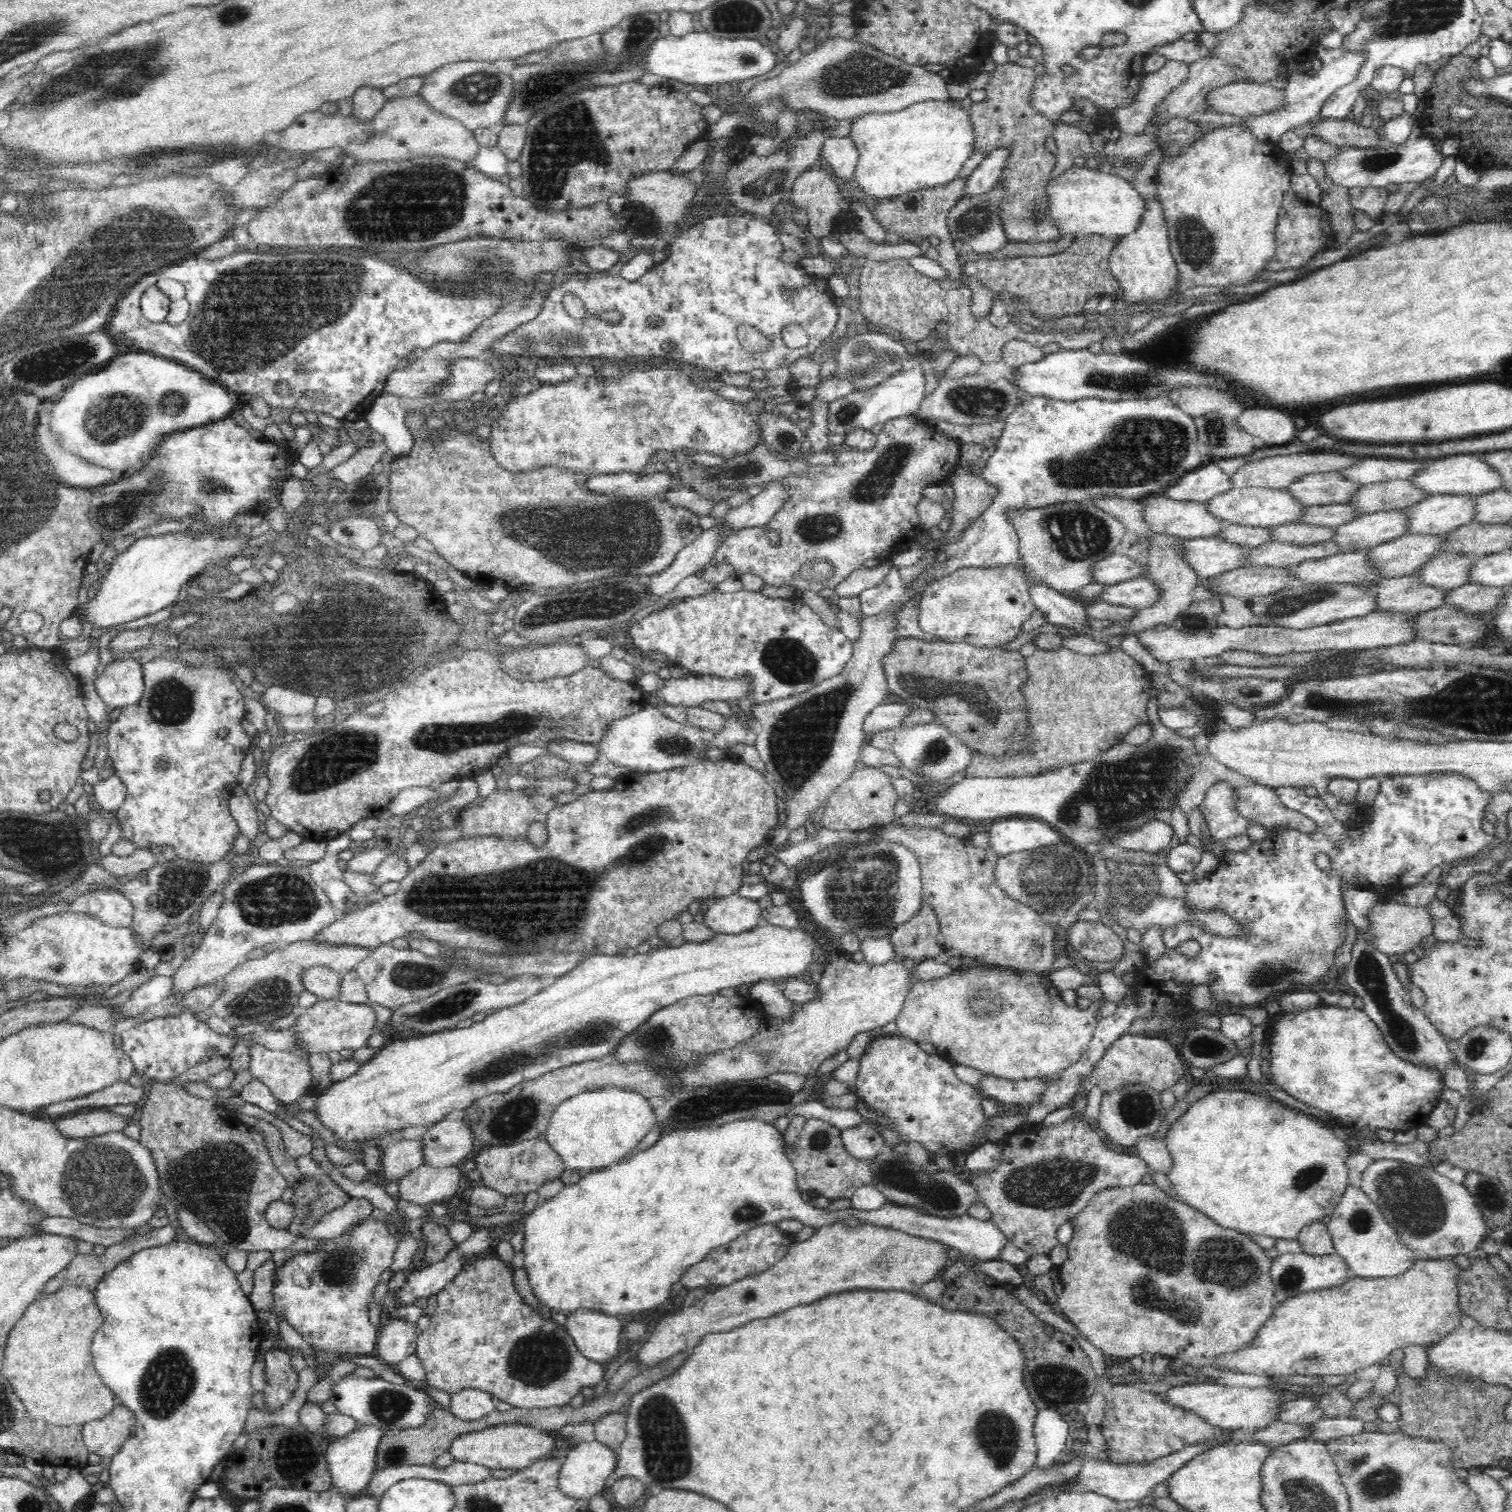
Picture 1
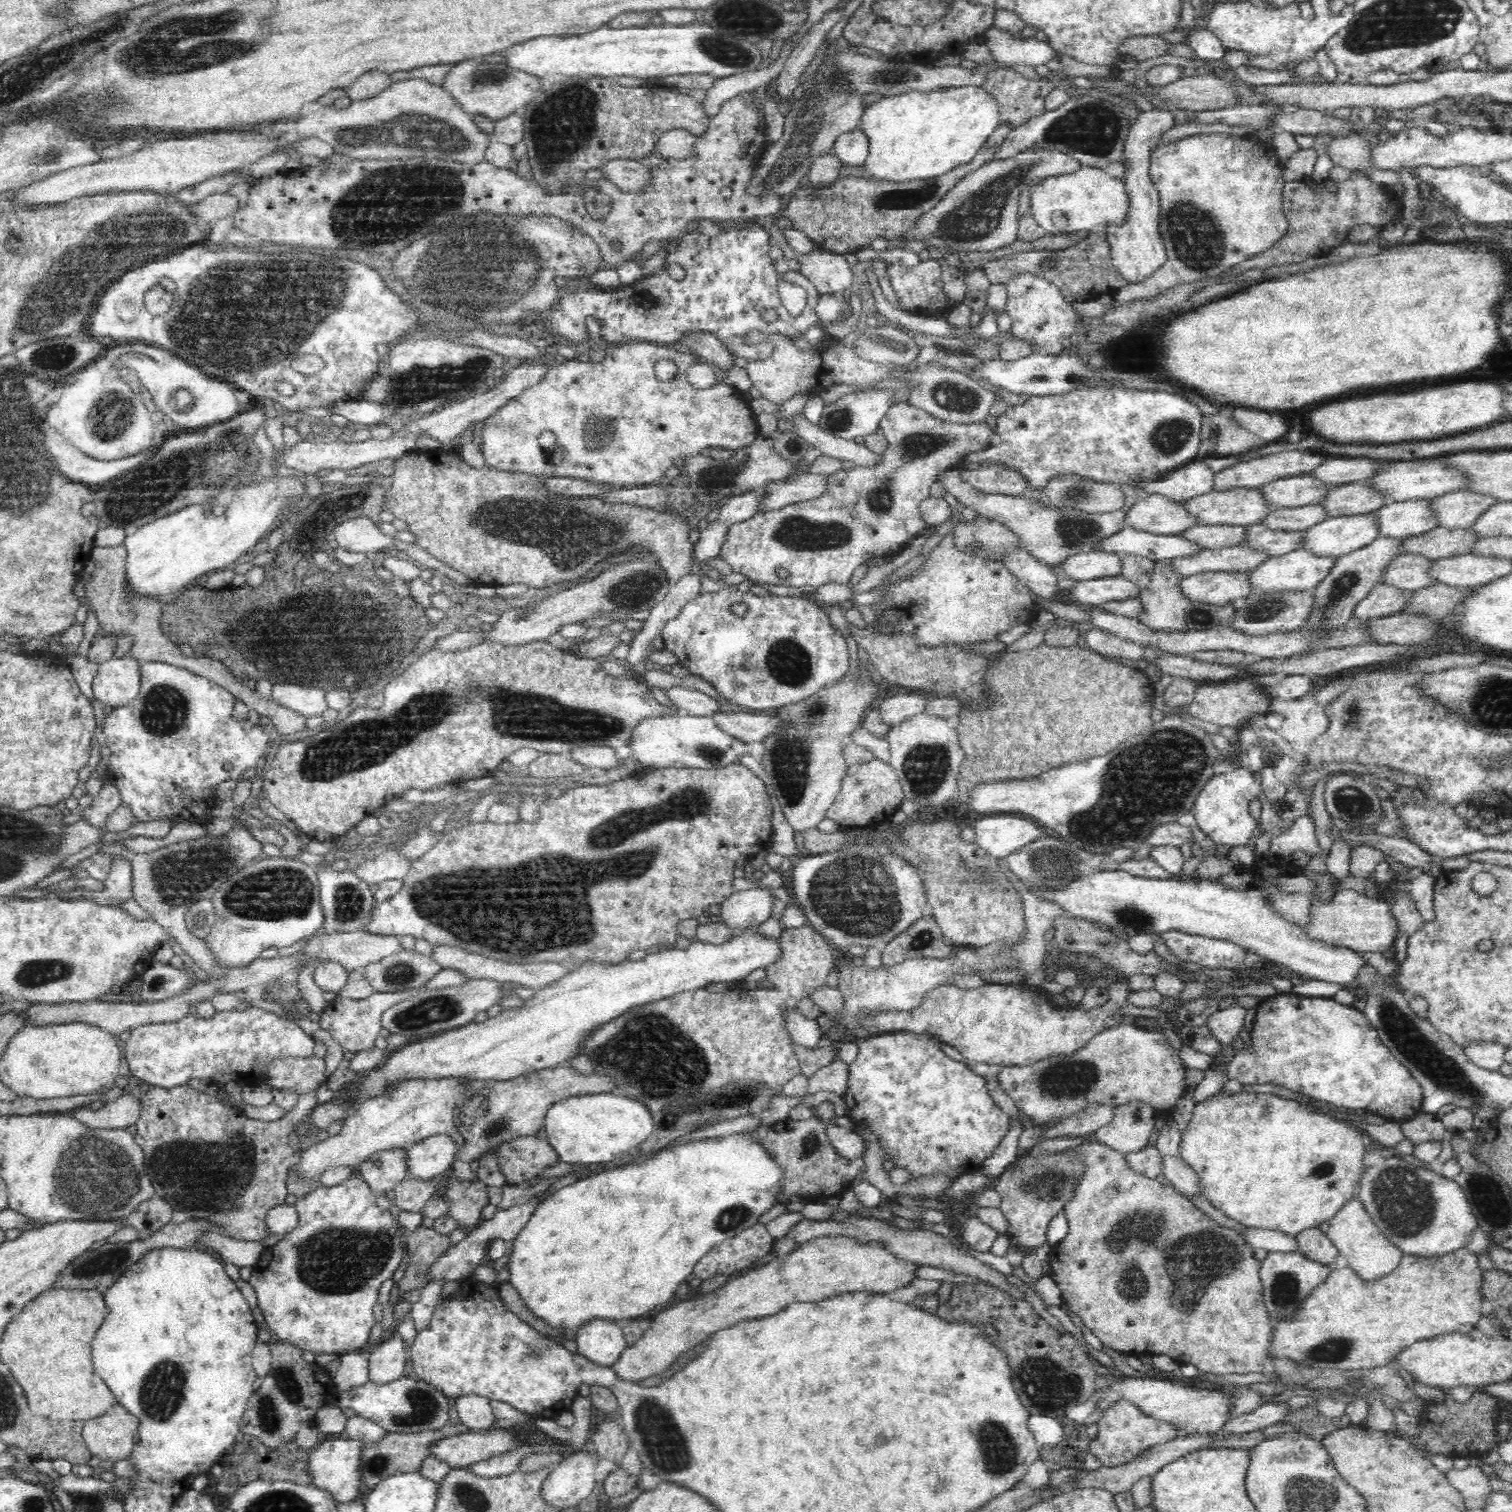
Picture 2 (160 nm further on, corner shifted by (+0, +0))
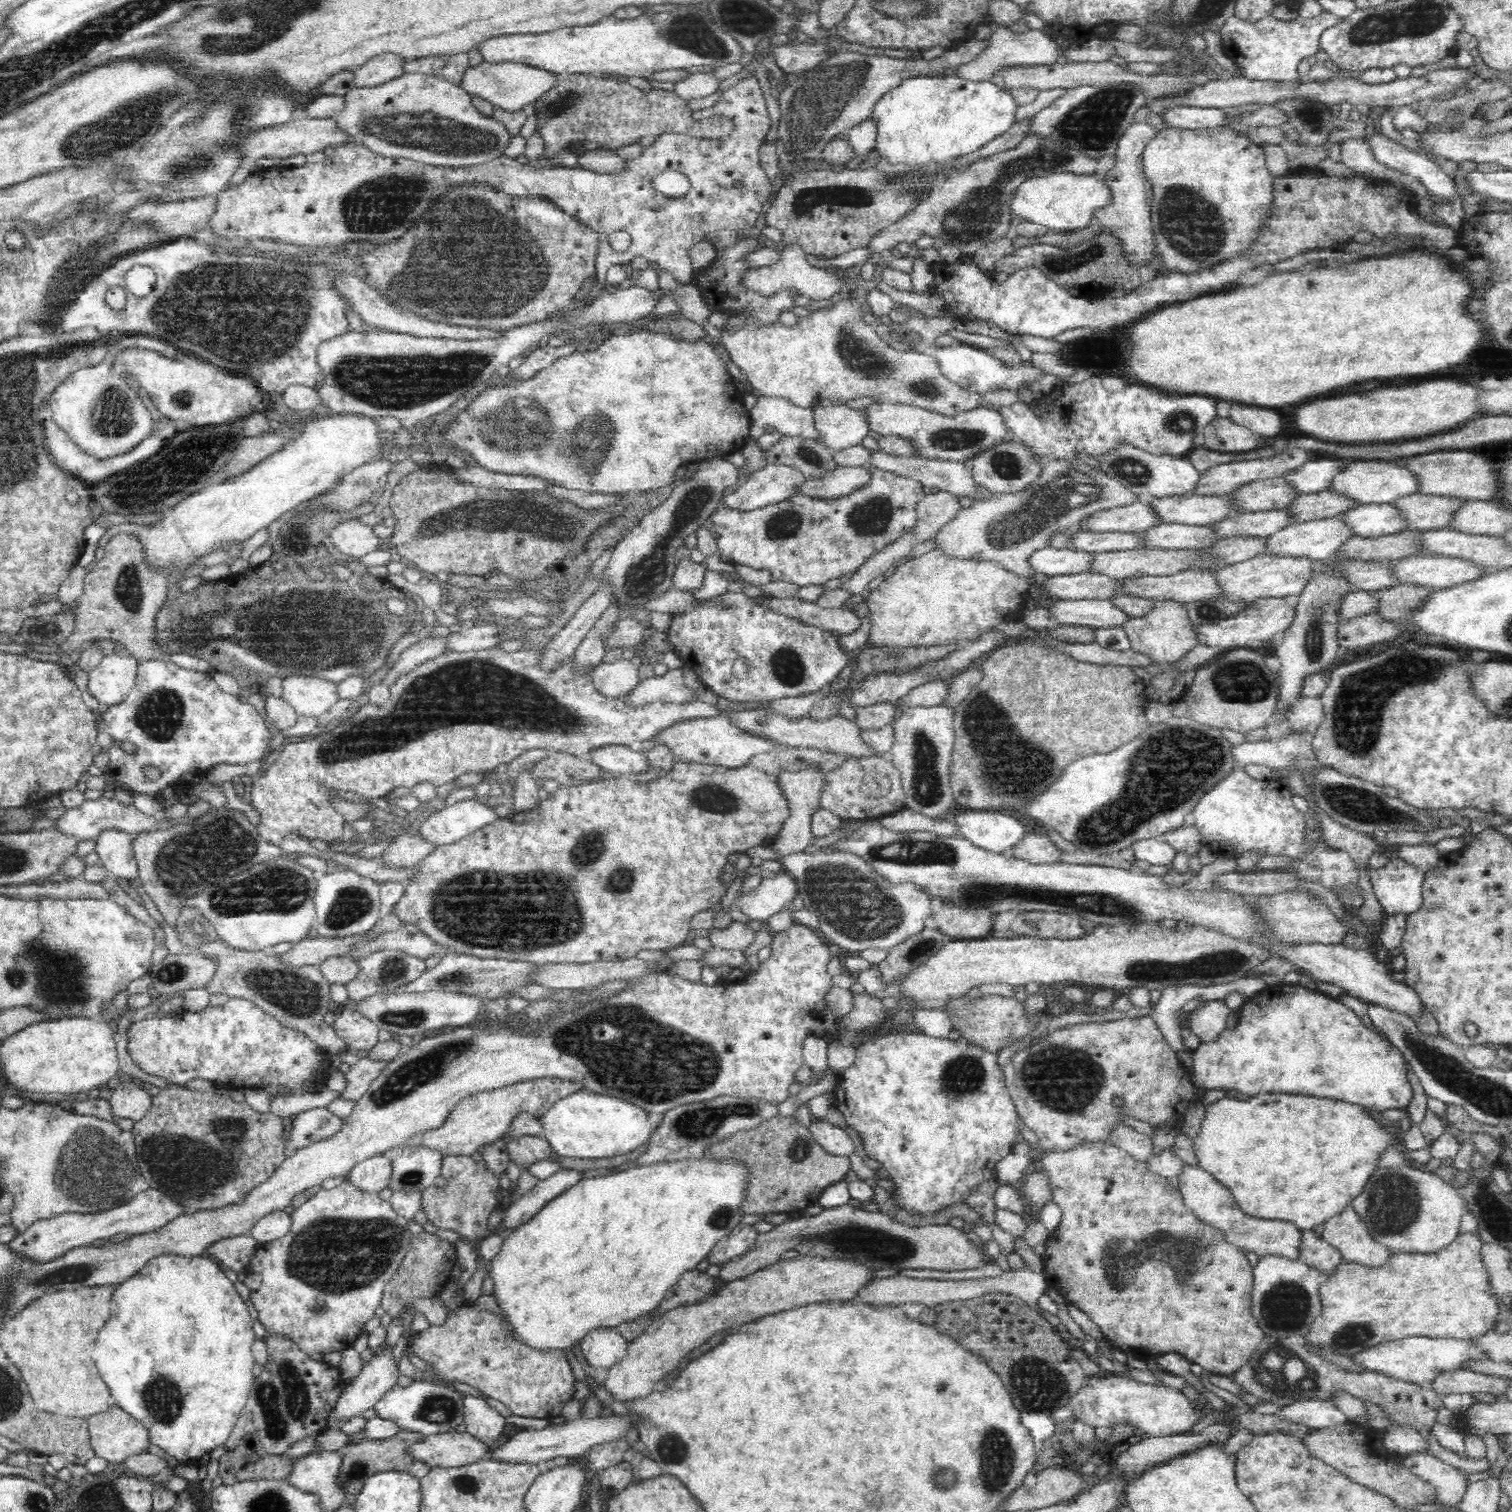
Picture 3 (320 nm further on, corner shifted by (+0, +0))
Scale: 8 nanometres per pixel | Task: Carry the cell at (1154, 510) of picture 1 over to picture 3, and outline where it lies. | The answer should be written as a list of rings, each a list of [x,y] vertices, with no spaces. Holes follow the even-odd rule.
[[[1140,501],[1095,512],[1079,522],[1088,532],[1142,532],[1162,523],[1150,505]]]

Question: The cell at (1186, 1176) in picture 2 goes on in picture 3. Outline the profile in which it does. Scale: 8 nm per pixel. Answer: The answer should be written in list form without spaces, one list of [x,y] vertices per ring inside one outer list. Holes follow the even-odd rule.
[[[1185,1164],[1177,1173],[1179,1191],[1187,1208],[1195,1213],[1206,1225],[1224,1232],[1224,1241],[1234,1245],[1240,1251],[1253,1252],[1260,1258],[1266,1255],[1280,1255],[1292,1260],[1299,1259],[1301,1234],[1294,1224],[1282,1220],[1257,1219],[1246,1216],[1236,1206],[1236,1201],[1222,1183],[1216,1182],[1213,1176],[1199,1166]]]

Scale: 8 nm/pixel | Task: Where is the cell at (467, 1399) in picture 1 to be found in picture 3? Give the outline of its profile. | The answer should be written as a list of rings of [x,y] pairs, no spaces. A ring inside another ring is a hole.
[[[471,1395],[464,1397],[464,1424],[468,1434],[484,1442],[495,1443],[506,1423],[504,1416],[484,1399]]]

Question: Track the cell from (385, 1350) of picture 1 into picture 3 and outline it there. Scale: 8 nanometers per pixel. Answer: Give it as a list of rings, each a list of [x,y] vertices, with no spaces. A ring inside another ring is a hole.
[[[380,1348],[362,1367],[352,1384],[346,1385],[335,1408],[331,1410],[327,1426],[340,1429],[342,1420],[360,1416],[365,1410],[374,1408],[374,1404],[397,1385],[398,1376],[398,1363],[394,1360],[392,1350]]]

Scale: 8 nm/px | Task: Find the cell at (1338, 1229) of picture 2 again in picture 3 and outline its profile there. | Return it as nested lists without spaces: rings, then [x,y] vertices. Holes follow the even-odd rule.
[[[1352,1205],[1323,1224],[1322,1238],[1334,1246],[1344,1262],[1364,1264],[1368,1268],[1384,1266],[1393,1252],[1374,1240]]]

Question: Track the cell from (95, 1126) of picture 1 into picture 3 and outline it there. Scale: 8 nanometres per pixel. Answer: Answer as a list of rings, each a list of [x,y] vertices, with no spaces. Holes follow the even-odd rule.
[[[123,1078],[118,1087],[112,1090],[109,1104],[114,1116],[131,1118],[136,1122],[150,1112],[152,1096],[142,1084],[133,1079]]]

